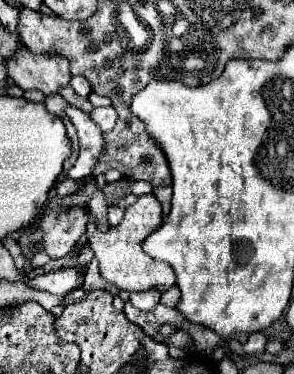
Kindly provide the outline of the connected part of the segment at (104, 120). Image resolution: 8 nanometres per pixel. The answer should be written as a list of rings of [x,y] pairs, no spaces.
[[[113,106],[95,108],[89,116],[91,116],[91,120],[93,120],[103,132],[109,132],[109,130],[115,126],[115,120],[117,120],[117,112],[115,112]]]

